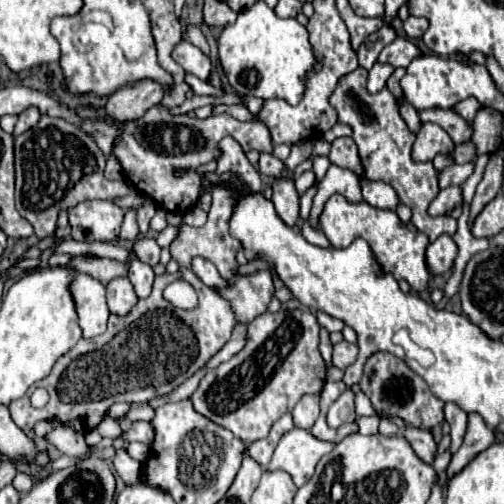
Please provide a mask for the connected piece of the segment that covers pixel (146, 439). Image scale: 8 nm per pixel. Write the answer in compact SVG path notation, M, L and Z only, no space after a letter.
M134 423L128 433L122 433L126 441L140 441L144 445L150 445L154 441L154 429L150 423Z

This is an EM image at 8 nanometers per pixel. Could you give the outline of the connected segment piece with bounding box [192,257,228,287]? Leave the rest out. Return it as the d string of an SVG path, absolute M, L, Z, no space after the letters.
M196 257L192 261L192 271L202 279L202 283L206 283L208 287L226 287L228 283L220 277L218 269L208 261L208 259L202 259L202 257Z

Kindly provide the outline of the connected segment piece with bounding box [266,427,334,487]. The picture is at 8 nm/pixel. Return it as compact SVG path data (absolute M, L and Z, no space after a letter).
M294 427L286 435L282 435L266 471L282 469L294 479L296 487L302 487L314 475L314 467L320 457L330 453L332 449L332 443L320 441L310 431Z

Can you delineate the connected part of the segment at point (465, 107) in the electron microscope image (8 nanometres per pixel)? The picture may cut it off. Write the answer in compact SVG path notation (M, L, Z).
M468 97L468 99L462 99L460 103L456 103L454 107L452 107L452 111L454 113L458 113L458 115L462 115L468 123L472 123L474 121L474 117L476 117L476 113L482 109L482 105L478 103L478 99L474 99L474 97Z

